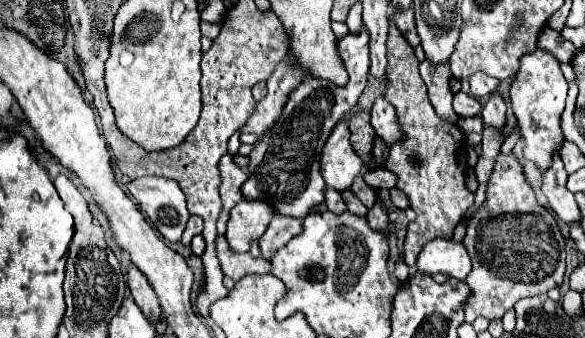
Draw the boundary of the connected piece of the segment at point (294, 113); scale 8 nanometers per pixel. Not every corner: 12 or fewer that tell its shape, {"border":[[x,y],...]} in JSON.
{"border":[[369,33],[337,39],[349,83],[307,77],[255,143],[241,195],[303,219],[319,153],[357,105]]}

